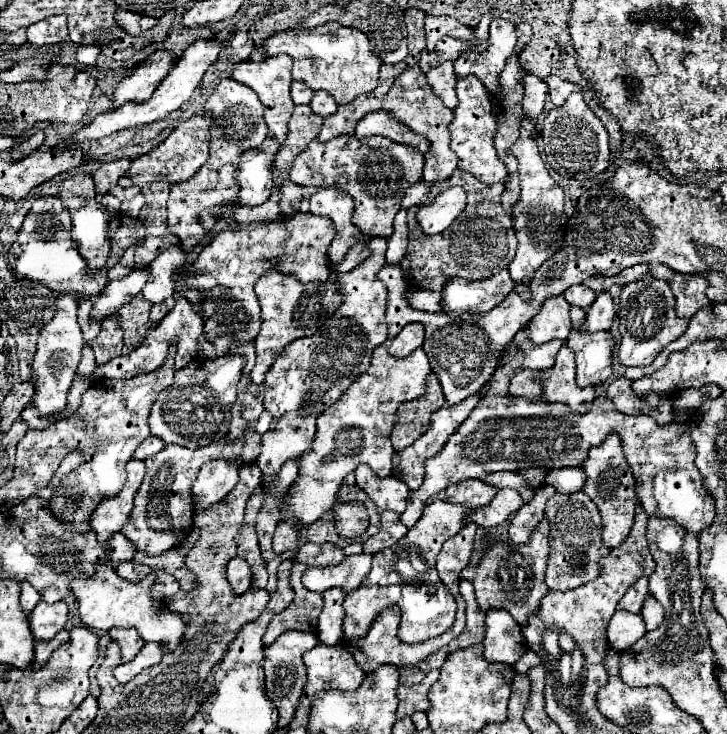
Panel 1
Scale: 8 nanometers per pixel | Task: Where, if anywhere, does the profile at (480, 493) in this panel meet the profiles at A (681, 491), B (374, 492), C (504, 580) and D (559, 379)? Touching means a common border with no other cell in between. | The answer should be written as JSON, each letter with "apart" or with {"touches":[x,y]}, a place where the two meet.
{"A":{"touches":[464,479]},"B":"apart","C":"apart","D":"apart"}

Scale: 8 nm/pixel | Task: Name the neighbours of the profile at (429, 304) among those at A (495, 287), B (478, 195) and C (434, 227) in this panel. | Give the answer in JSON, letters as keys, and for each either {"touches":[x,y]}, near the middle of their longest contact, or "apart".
{"A":{"touches":[440,302]},"B":{"touches":[427,289]},"C":"apart"}

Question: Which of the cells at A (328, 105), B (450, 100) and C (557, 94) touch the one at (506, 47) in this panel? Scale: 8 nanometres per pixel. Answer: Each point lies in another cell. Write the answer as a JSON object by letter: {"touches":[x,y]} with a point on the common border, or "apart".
{"A":"apart","B":{"touches":[454,71]},"C":"apart"}

